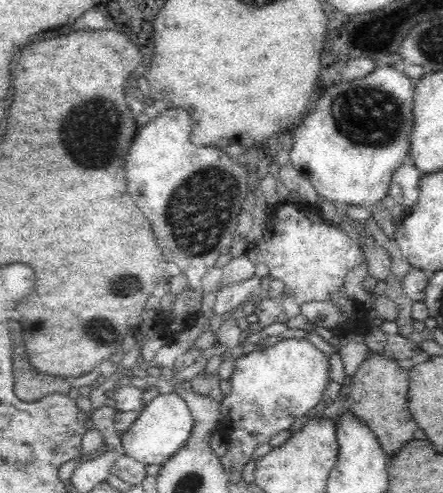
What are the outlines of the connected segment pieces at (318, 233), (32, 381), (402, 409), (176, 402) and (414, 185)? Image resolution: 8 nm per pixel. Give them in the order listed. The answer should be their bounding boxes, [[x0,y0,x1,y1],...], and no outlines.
[[247,202,369,336],[10,320,71,402],[345,352,418,457],[119,394,194,465],[388,161,420,208]]

